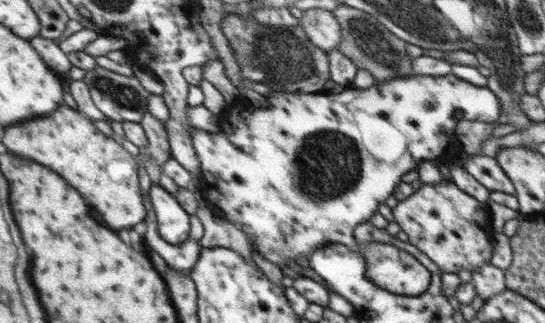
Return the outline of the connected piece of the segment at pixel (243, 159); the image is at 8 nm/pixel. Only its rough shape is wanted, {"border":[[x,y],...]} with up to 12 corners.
{"border":[[454,74],[288,93],[195,129],[214,215],[276,266],[341,243],[418,296],[431,273],[358,243],[459,121]]}

